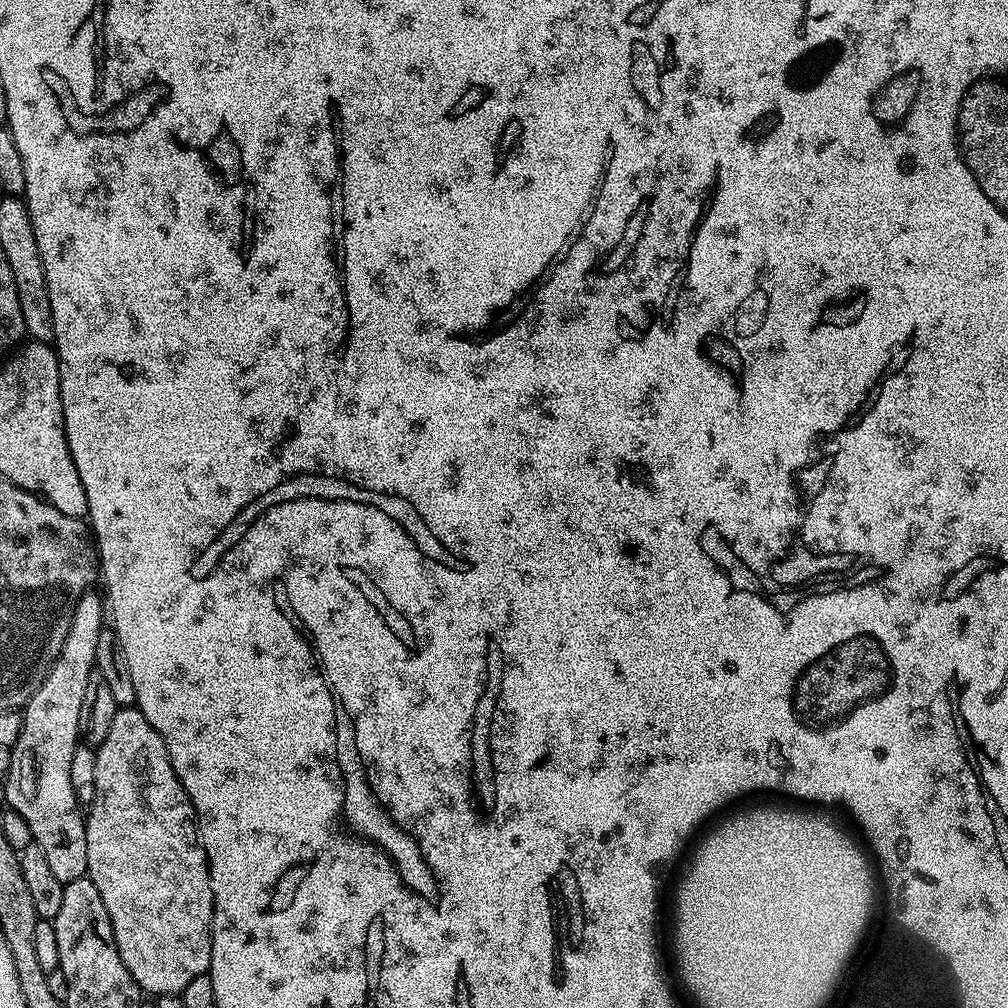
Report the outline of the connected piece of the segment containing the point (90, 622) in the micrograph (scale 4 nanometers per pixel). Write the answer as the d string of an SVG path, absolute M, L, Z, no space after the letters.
M85 592L76 604L76 612L72 615L70 630L66 634L66 642L62 642L58 658L42 686L34 690L22 709L22 734L18 734L18 742L11 749L11 775L2 785L8 799L7 807L26 818L32 839L42 846L51 872L58 877L58 882L65 885L88 874L86 816L70 782L70 764L80 740L78 713L82 710L86 682L96 667L98 634L106 627L105 601L101 597L99 600L94 592Z

